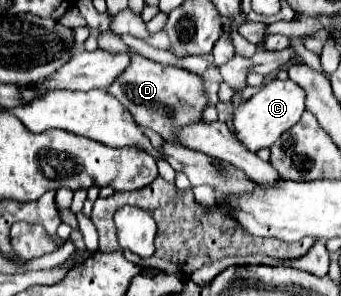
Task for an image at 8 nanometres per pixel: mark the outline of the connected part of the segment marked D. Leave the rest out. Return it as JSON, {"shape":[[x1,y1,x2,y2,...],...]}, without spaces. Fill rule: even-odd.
{"shape":[[104,32,98,40,98,48,110,50,110,54,130,54,130,66,110,84,106,92,114,94,114,98,118,98,122,106,130,110,130,114,140,126,152,128,164,140,174,142,172,128,192,124,194,120,202,116,204,106,206,106,206,96,204,96,202,78,198,74,192,74,176,66,166,66,166,64,146,60,144,56,128,50,126,44,120,42,120,38,114,32]]}

